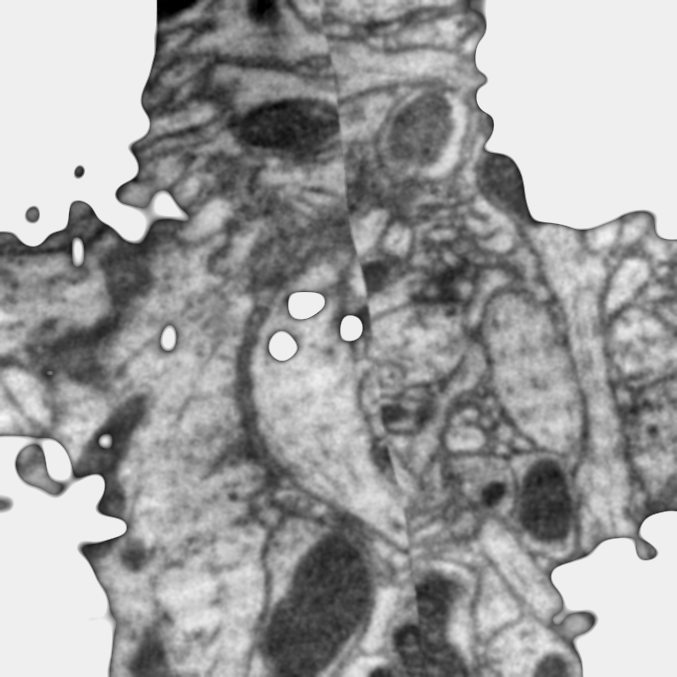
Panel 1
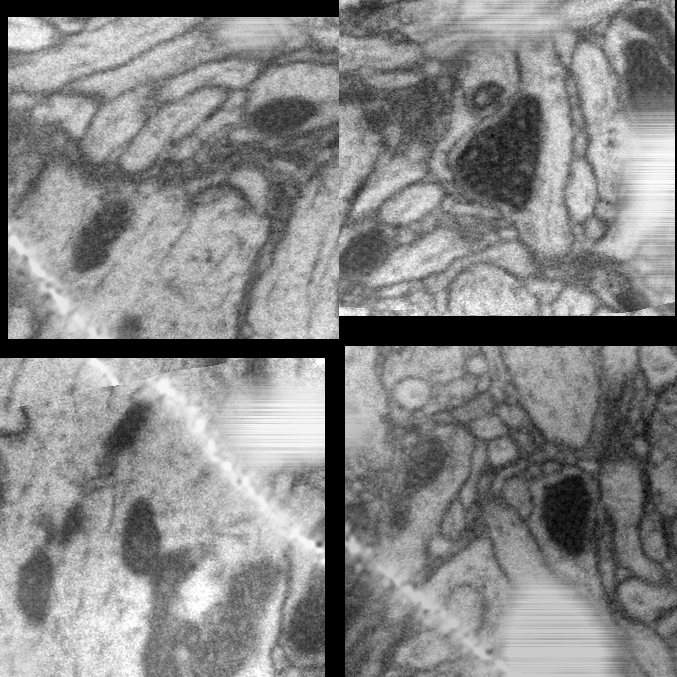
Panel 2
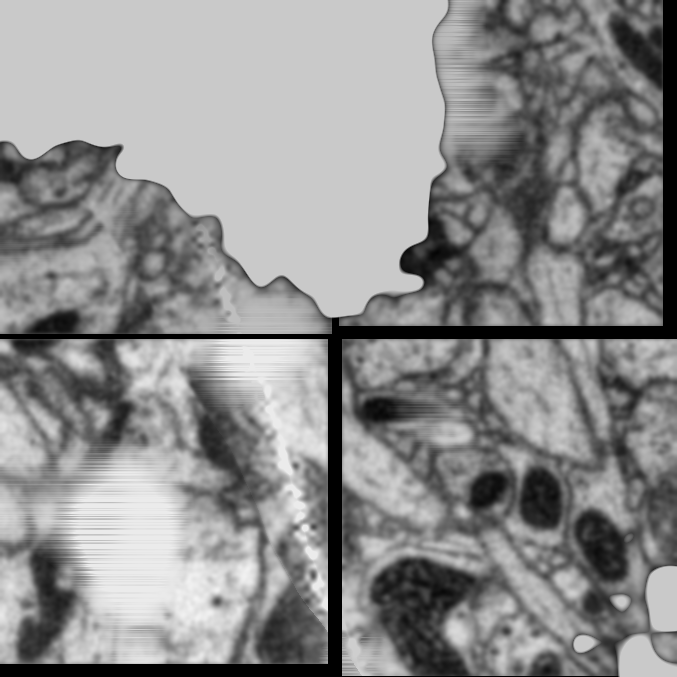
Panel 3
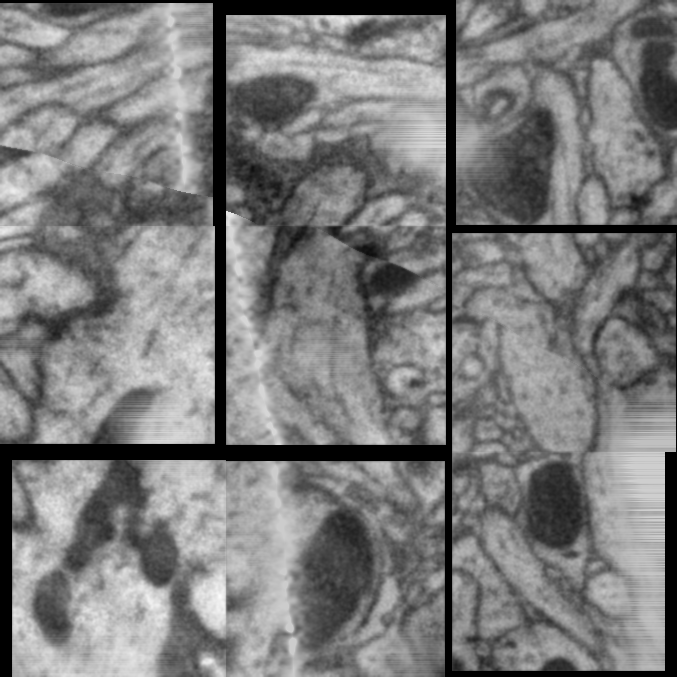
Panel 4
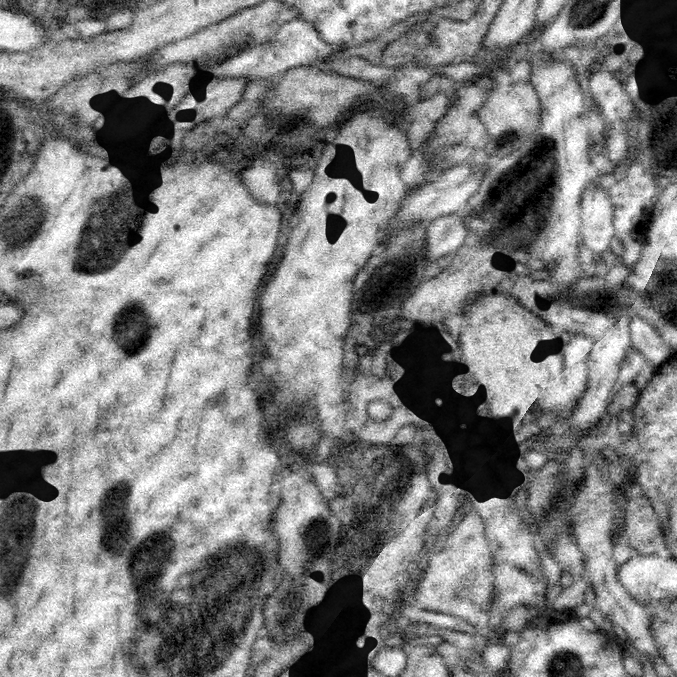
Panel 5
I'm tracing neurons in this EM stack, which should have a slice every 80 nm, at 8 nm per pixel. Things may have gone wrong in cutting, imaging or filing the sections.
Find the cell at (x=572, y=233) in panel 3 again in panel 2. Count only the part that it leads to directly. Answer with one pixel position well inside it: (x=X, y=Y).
(x=581, y=196)

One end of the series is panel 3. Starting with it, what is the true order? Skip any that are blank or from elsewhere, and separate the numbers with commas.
3, 1, 4, 2, 5

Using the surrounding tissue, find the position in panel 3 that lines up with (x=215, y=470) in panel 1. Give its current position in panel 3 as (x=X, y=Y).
(x=214, y=462)

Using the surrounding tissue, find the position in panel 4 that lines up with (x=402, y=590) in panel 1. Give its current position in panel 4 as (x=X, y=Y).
(x=410, y=573)

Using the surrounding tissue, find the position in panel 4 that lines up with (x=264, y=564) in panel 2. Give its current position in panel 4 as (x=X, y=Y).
(x=267, y=571)

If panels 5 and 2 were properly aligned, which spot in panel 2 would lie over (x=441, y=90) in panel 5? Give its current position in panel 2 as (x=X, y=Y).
(x=425, y=48)

